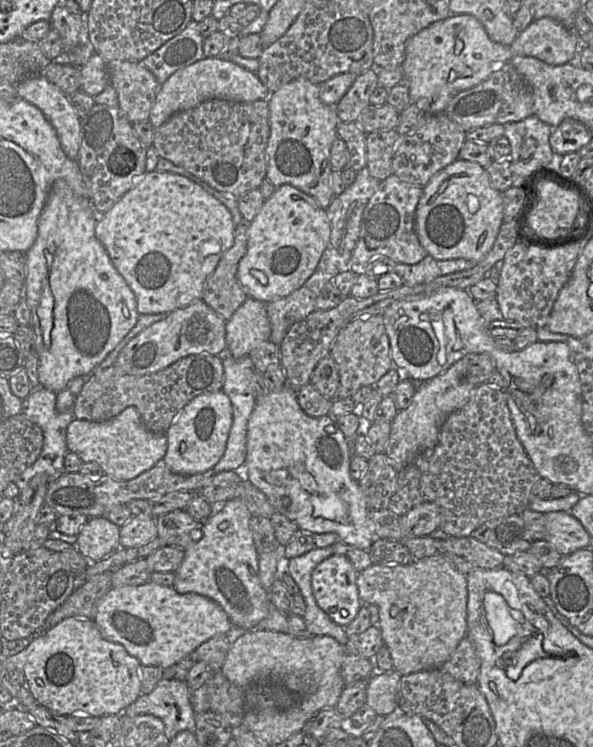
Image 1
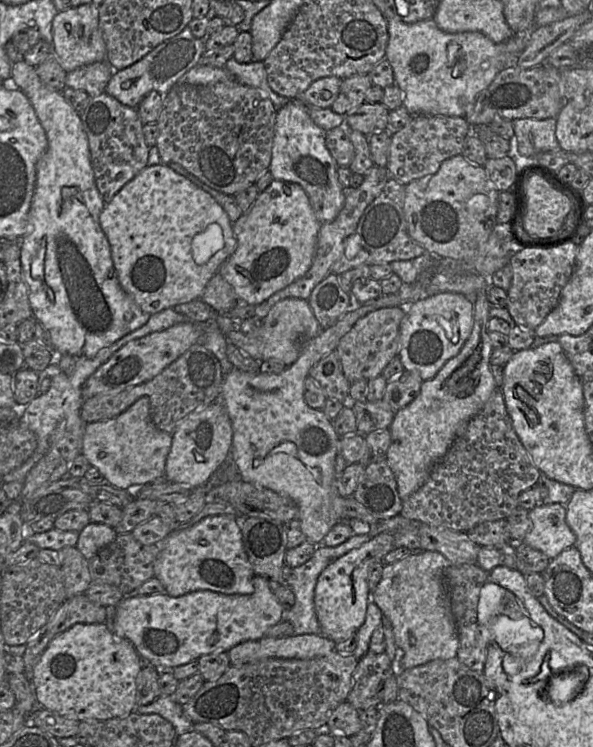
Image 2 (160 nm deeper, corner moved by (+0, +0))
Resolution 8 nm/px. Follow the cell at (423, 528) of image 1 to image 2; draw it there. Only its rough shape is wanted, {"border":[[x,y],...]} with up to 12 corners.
{"border":[[383,532],[319,575],[315,610],[338,643],[366,617],[368,576],[395,548]]}

